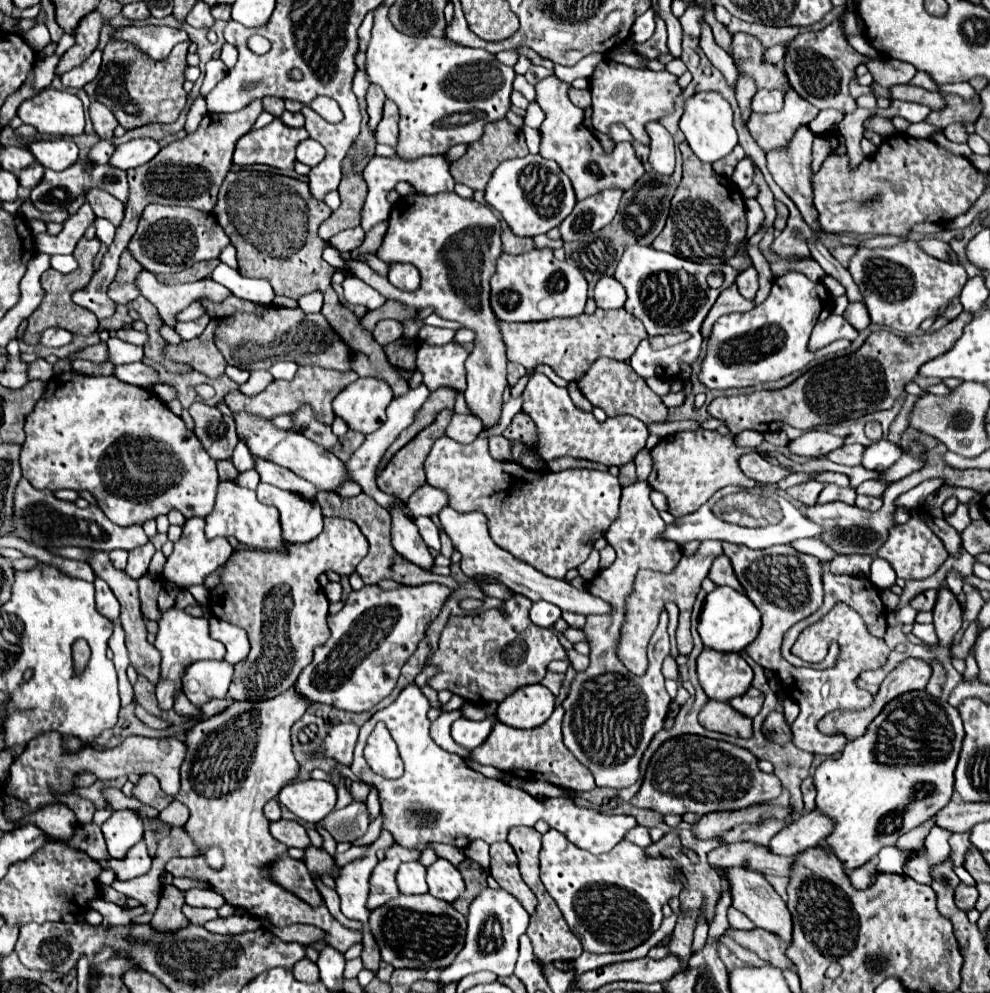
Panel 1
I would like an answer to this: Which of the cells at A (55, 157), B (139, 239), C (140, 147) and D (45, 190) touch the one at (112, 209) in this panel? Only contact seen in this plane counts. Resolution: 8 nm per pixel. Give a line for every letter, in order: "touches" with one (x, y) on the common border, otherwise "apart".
A: apart
B: apart
C: apart
D: touches (108, 193)

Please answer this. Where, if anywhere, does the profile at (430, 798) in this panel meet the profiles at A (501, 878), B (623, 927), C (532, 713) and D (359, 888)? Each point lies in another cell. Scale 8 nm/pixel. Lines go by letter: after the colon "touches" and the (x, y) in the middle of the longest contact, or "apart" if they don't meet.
A: touches (497, 841)
B: touches (580, 847)
C: apart
D: touches (390, 834)

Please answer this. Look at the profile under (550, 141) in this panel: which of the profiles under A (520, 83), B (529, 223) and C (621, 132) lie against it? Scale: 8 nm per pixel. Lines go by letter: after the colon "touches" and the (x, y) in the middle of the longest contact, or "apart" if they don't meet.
A: touches (536, 92)
B: touches (562, 171)
C: touches (623, 141)

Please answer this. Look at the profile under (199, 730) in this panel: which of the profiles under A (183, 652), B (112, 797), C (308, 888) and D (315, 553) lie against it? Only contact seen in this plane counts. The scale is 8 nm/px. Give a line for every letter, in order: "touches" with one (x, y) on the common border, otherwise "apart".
A: apart
B: touches (147, 805)
C: touches (287, 889)
D: touches (265, 699)

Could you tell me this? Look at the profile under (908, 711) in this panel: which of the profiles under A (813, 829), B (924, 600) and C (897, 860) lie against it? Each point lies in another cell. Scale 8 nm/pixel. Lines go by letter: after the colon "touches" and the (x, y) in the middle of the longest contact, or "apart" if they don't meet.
A: touches (830, 819)
B: apart
C: touches (885, 847)

